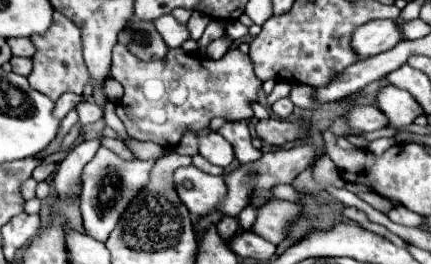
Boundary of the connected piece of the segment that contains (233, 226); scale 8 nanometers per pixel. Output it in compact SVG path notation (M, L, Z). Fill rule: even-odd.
M225 217L225 219L217 225L217 233L219 233L219 237L221 237L223 241L229 241L229 239L237 233L237 229L239 229L239 223L237 223L237 219L233 219L233 217Z

